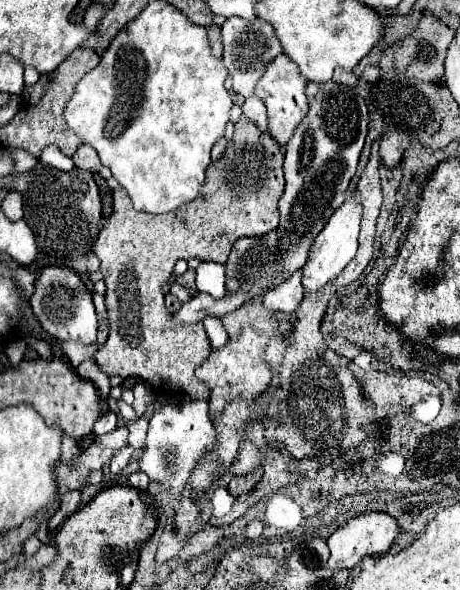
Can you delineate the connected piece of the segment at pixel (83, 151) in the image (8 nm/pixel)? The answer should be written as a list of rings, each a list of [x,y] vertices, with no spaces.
[[[82,144],[76,150],[76,154],[72,156],[72,160],[74,160],[74,164],[78,168],[88,170],[88,172],[98,172],[98,168],[100,168],[100,158],[98,158],[98,154],[88,144]]]

